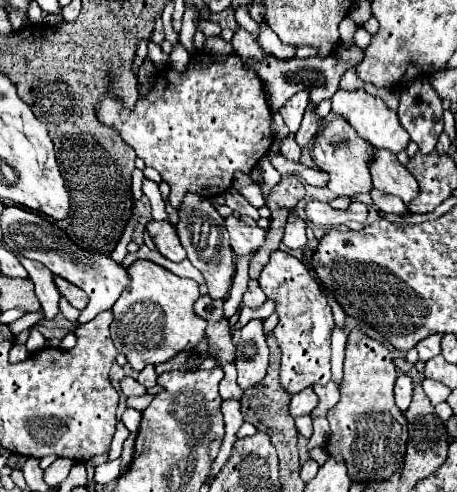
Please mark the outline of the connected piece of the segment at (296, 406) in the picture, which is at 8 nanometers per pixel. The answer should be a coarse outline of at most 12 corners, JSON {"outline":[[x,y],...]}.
{"outline":[[314,389],[292,395],[290,415],[300,417],[314,411],[318,395]]}

